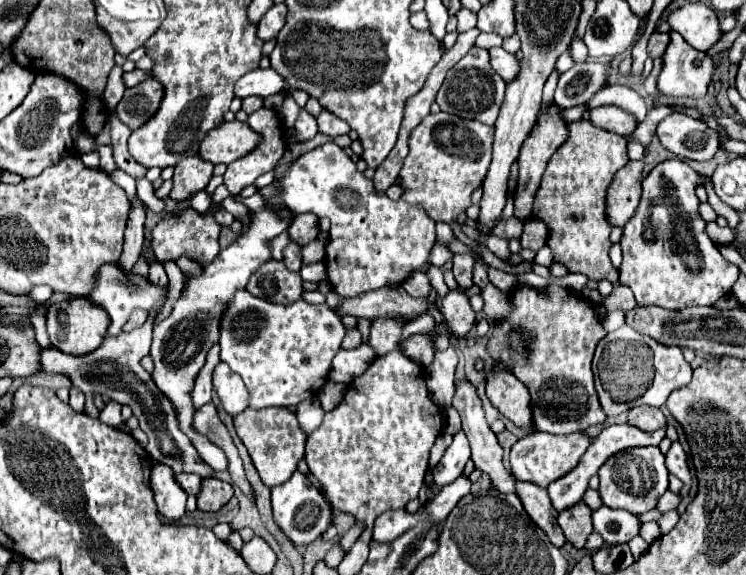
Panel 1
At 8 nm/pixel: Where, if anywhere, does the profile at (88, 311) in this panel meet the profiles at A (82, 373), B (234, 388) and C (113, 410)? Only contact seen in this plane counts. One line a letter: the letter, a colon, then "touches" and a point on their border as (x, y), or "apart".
A: touches (79, 354)
B: apart
C: apart

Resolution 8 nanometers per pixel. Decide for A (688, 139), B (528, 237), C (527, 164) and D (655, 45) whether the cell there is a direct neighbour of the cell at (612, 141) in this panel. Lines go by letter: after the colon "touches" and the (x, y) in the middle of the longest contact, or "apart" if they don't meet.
A: apart
B: touches (544, 226)
C: touches (545, 168)
D: apart

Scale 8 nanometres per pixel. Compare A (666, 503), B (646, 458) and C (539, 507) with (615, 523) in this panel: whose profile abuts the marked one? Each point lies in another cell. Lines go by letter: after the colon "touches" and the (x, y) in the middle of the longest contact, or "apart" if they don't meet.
A: apart
B: touches (620, 508)
C: apart

